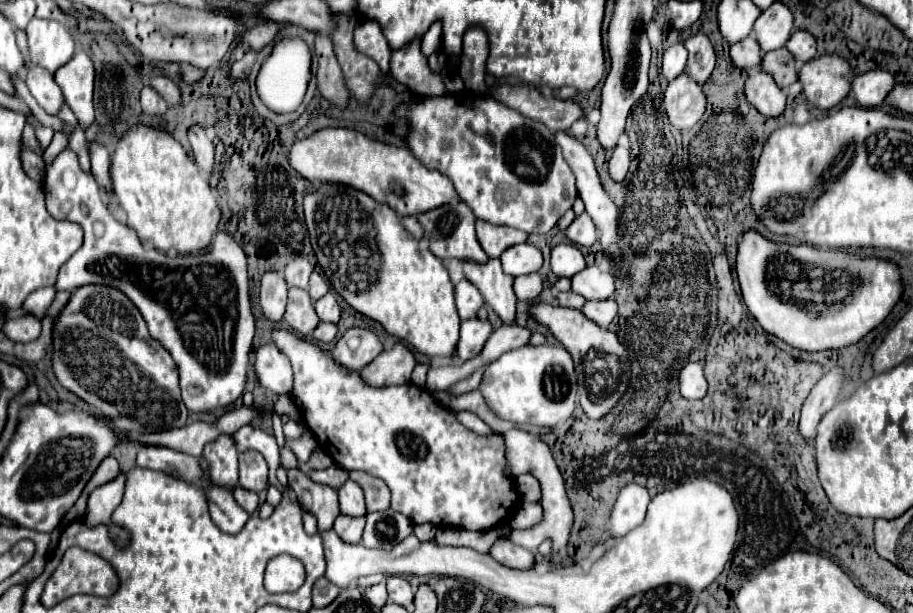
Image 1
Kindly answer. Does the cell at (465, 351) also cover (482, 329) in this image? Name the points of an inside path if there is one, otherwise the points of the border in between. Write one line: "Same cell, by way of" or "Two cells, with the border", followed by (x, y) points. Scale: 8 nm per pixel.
Same cell, by way of (473, 340)

